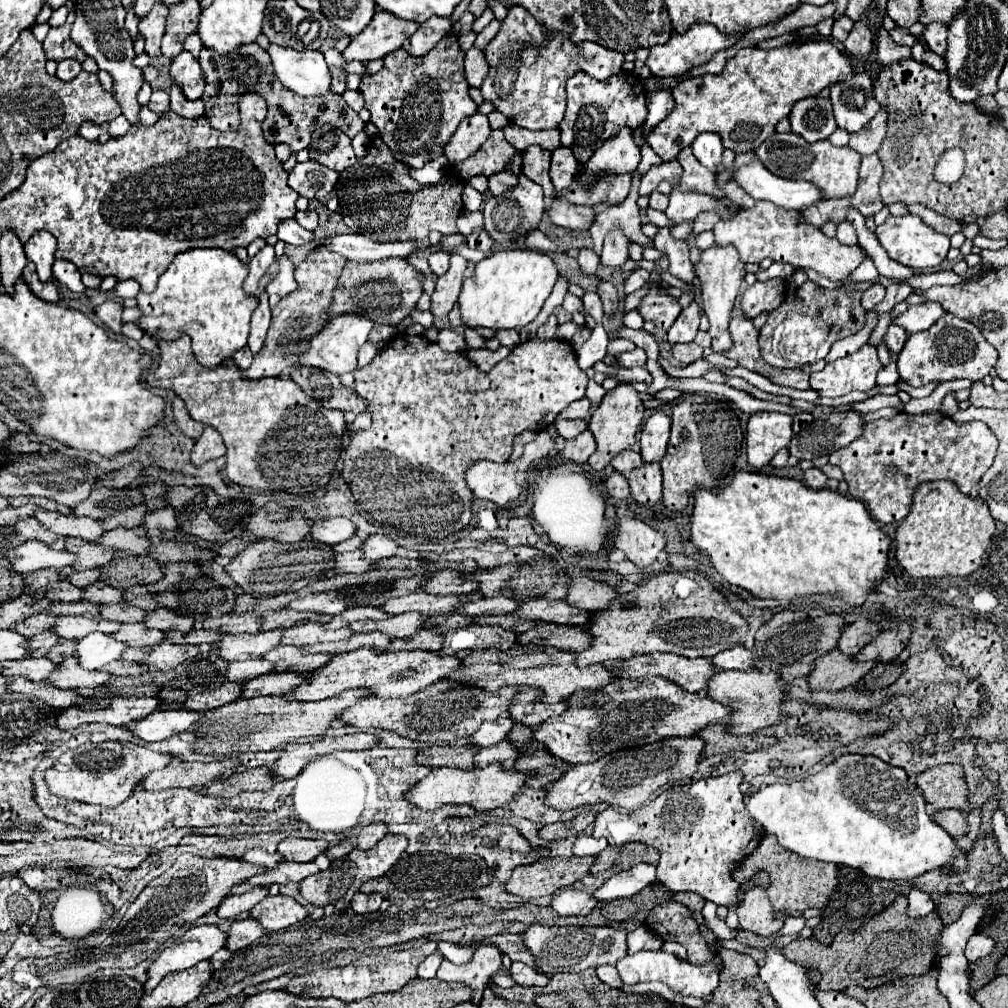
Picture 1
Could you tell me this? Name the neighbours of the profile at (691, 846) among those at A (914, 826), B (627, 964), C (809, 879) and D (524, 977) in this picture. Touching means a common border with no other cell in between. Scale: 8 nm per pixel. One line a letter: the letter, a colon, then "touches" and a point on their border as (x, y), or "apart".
A: touches (752, 816)
B: apart
C: touches (744, 859)
D: apart

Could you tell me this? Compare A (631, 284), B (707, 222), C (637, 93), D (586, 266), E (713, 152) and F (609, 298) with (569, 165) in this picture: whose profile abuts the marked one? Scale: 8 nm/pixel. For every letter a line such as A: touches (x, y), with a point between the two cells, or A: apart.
A: apart
B: apart
C: touches (572, 153)
D: apart
E: apart
F: apart

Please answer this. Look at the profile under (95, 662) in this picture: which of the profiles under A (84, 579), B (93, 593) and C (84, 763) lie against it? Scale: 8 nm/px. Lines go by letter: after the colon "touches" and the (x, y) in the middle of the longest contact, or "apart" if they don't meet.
A: apart
B: apart
C: apart

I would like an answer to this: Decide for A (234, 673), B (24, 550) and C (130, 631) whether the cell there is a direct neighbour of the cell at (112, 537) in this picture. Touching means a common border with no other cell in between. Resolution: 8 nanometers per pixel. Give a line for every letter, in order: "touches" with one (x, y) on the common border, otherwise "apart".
A: apart
B: apart
C: apart

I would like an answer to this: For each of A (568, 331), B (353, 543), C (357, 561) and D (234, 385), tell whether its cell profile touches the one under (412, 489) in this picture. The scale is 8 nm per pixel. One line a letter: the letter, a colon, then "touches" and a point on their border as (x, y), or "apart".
A: touches (562, 340)
B: apart
C: apart
D: touches (344, 449)

